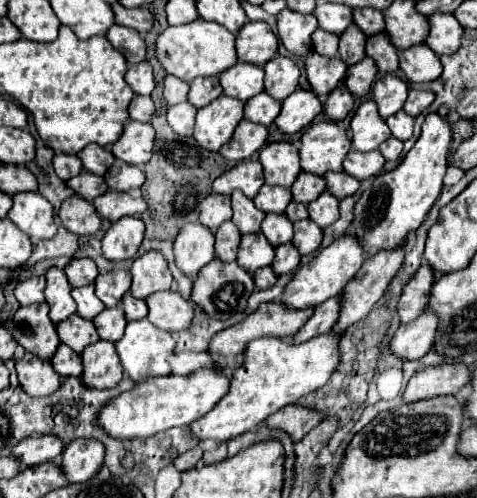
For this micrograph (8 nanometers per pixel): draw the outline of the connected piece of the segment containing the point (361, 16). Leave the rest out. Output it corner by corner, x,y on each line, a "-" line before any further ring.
360,8
354,10
354,24
360,26
366,36
372,36
384,30
384,16
374,8

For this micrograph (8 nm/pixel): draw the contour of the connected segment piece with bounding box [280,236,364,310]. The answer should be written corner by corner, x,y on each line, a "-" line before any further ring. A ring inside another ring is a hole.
354,236
338,238
328,248
320,250
316,254
316,258
308,266
302,266
294,274
294,278
284,288
284,292
280,296
280,302
284,306
292,308
292,310
308,308
308,306
318,306
324,300
328,300
332,296
338,296
342,292
342,288
350,282
350,278
354,278
354,274
358,272
362,262
364,262
364,252
362,252
362,246
358,244
358,240

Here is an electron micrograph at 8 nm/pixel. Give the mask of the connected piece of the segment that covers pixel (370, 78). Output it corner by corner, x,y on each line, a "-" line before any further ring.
364,58
362,62
348,66
344,86
354,94
354,96
366,96
370,92
370,86
378,74
378,68
372,58

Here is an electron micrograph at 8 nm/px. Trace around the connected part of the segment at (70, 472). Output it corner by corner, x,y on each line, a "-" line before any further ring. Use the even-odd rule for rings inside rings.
92,438
74,440
62,452
62,472
68,482
86,482
100,470
104,460
104,446

